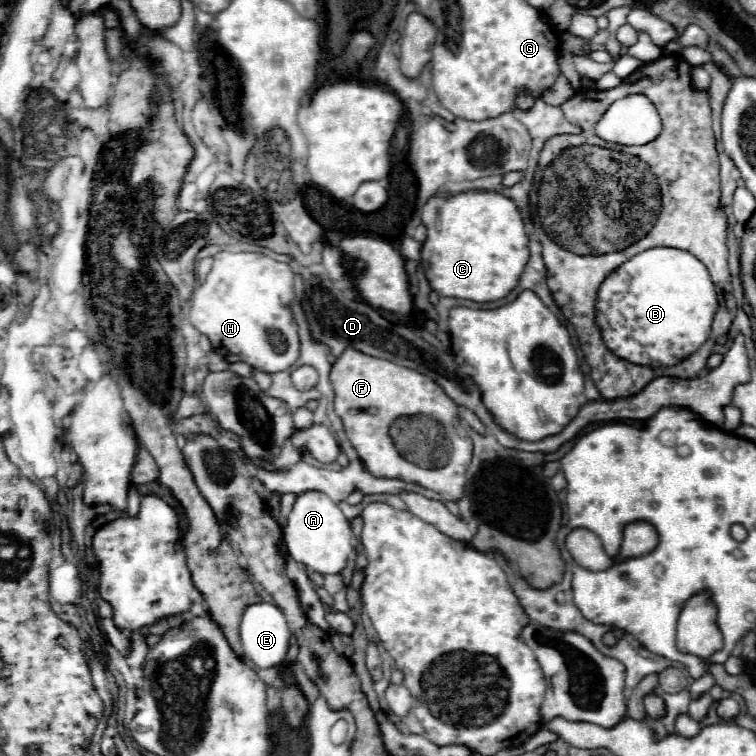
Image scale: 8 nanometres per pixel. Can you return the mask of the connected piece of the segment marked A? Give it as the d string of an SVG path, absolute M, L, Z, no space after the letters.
M305 491L297 495L287 525L283 527L283 541L289 549L289 555L297 563L303 563L307 569L313 569L323 575L343 571L347 557L353 551L349 521L341 513L339 505L333 503L321 491Z

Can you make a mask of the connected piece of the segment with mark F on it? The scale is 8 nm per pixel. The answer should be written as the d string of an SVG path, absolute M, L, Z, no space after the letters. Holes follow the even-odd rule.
M347 347L331 369L331 385L335 391L335 413L341 417L347 439L351 441L365 469L373 477L391 477L407 483L417 483L421 487L439 493L445 501L459 501L463 497L465 471L471 461L473 443L467 437L465 427L459 423L457 417L459 405L453 403L445 395L445 391L437 387L437 383L425 379L425 375L417 371L399 367L385 359L365 355L355 347ZM415 413L423 413L437 419L449 433L449 439L453 443L453 457L451 463L447 463L443 469L421 469L405 461L393 447L389 437L389 425L401 415L415 415Z

